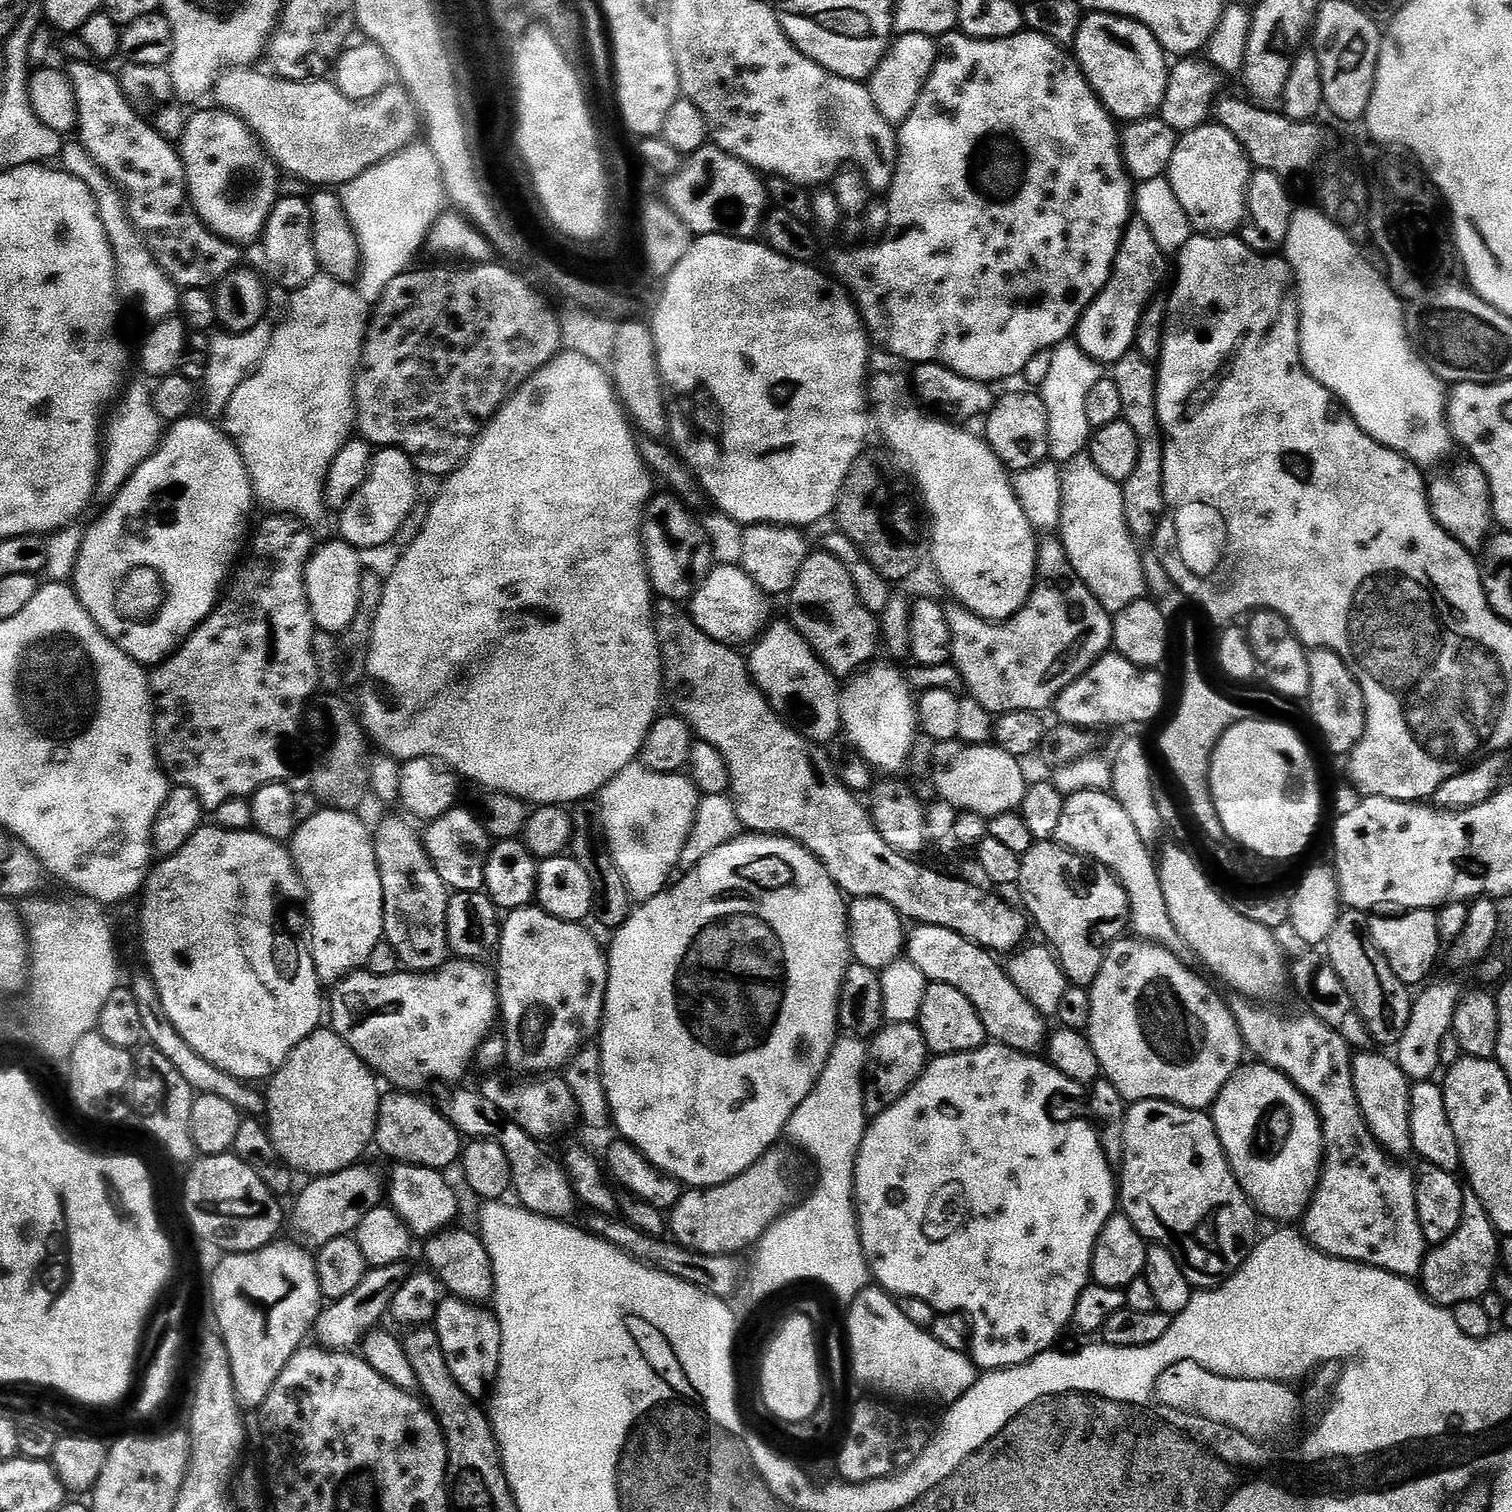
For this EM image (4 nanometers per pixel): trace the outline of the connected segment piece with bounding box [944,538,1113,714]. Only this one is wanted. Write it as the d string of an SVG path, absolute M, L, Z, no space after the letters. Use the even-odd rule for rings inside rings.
M1059 538L1039 541L1036 578L1036 586L1032 589L1026 606L1009 620L984 620L955 602L949 603L944 609L952 635L951 663L960 672L971 699L986 706L986 710L993 714L1014 710L1043 713L1044 708L1051 709L1062 690L1066 690L1070 682L1077 680L1095 660L1105 655L1112 642L1113 617L1099 604L1098 598L1072 569L1063 542Z

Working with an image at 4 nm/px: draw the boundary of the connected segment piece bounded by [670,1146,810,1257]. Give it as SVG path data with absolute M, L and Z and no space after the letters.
M792 1146L780 1147L769 1148L768 1153L761 1160L754 1162L754 1166L750 1166L750 1170L738 1174L738 1178L730 1182L713 1188L693 1188L685 1191L670 1212L670 1232L676 1243L698 1254L735 1257L736 1252L742 1251L743 1248L751 1249L763 1238L764 1232L772 1223L797 1207L809 1191L810 1180L808 1184L807 1178L804 1177L804 1160L799 1156L801 1153Z

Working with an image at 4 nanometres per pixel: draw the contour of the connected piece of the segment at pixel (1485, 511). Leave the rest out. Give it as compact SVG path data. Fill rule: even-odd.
M1467 462L1452 474L1452 480L1436 480L1428 484L1428 501L1434 518L1446 534L1450 534L1462 547L1473 554L1485 551L1494 532L1492 491L1486 474L1474 462Z

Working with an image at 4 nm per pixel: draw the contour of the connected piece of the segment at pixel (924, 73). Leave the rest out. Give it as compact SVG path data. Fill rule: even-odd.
M926 34L896 36L888 45L888 52L882 62L866 81L868 93L874 98L874 106L878 106L878 114L882 114L888 124L902 125L906 118L910 118L910 114L914 114L914 106L918 106L918 98L934 70L937 59L937 41Z

